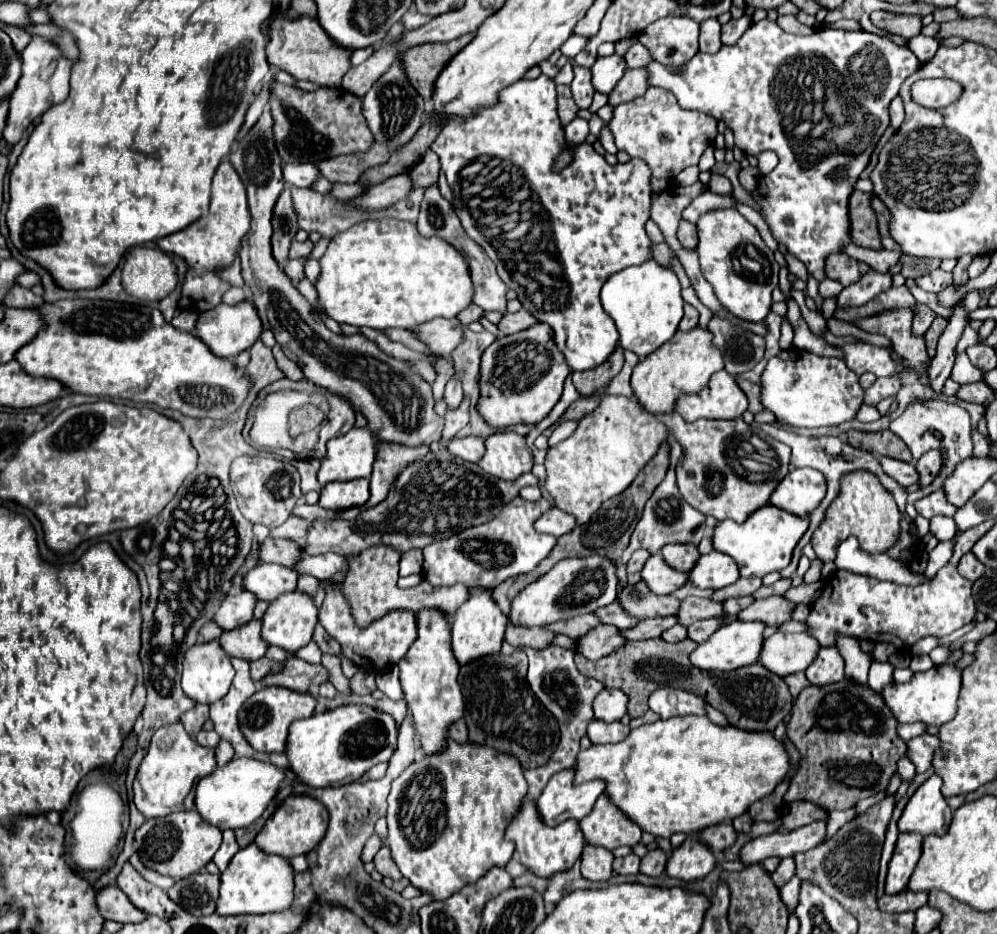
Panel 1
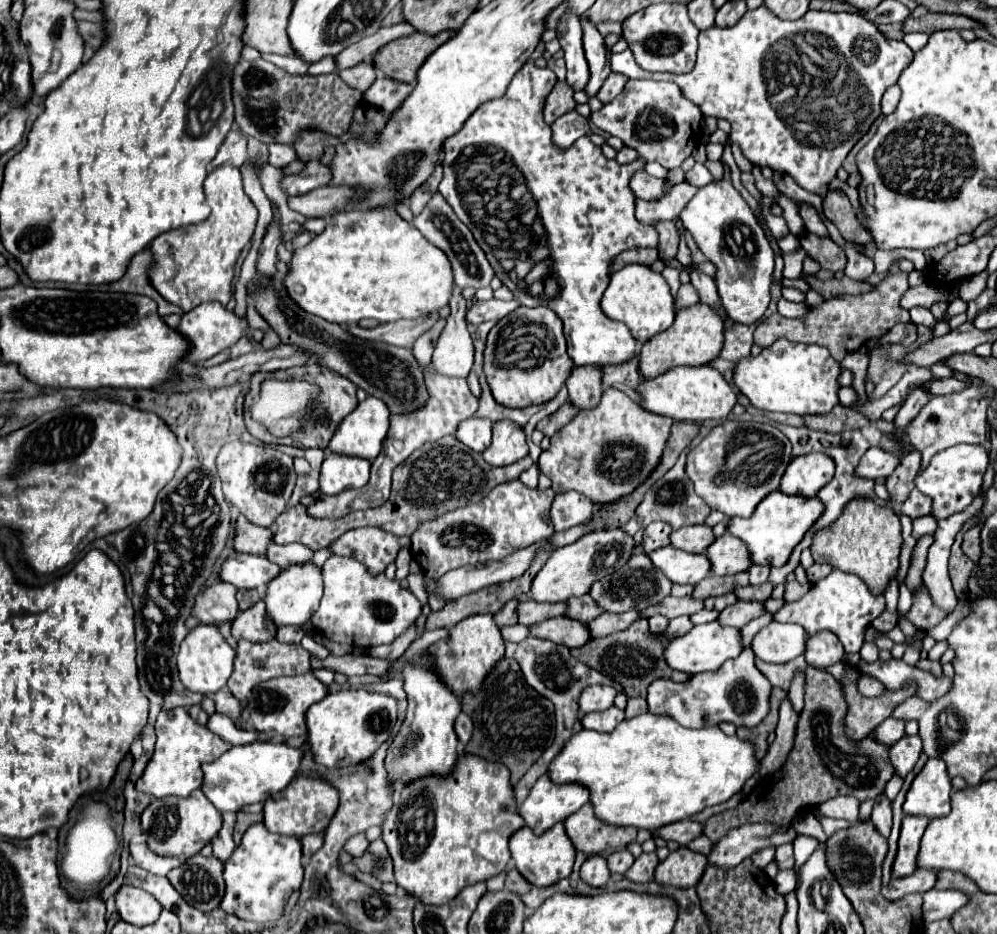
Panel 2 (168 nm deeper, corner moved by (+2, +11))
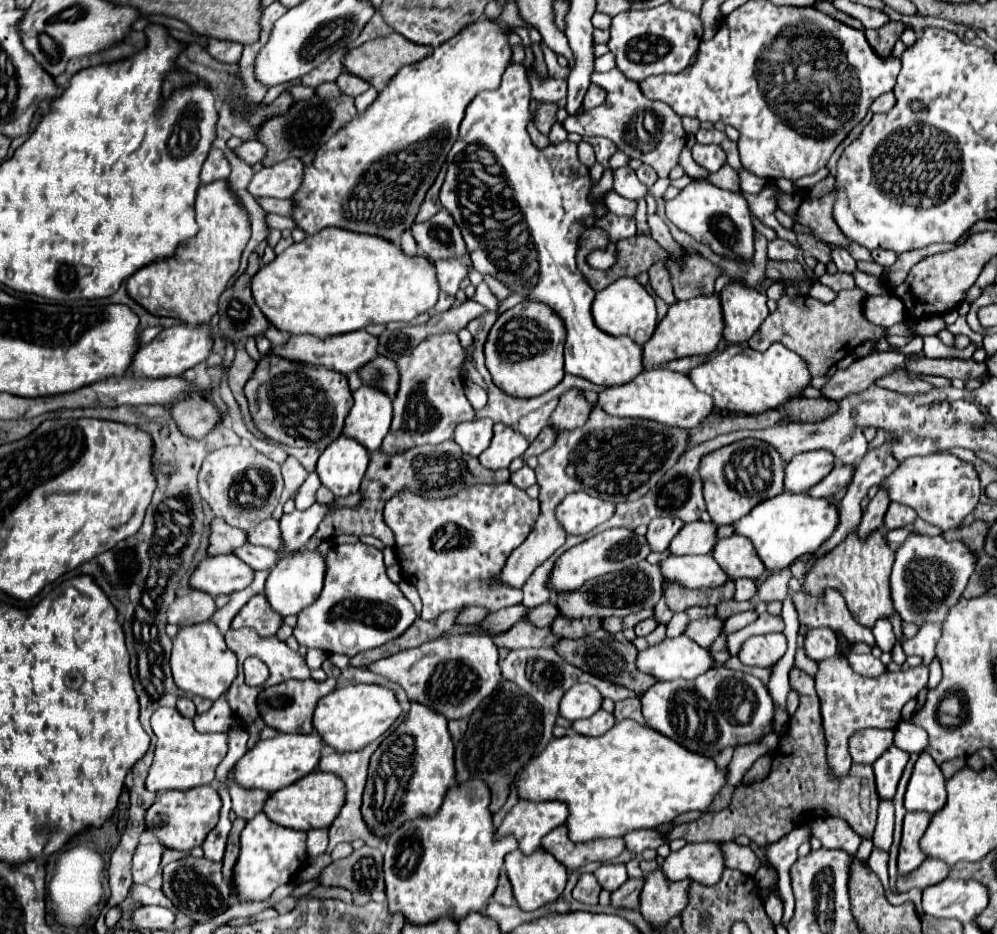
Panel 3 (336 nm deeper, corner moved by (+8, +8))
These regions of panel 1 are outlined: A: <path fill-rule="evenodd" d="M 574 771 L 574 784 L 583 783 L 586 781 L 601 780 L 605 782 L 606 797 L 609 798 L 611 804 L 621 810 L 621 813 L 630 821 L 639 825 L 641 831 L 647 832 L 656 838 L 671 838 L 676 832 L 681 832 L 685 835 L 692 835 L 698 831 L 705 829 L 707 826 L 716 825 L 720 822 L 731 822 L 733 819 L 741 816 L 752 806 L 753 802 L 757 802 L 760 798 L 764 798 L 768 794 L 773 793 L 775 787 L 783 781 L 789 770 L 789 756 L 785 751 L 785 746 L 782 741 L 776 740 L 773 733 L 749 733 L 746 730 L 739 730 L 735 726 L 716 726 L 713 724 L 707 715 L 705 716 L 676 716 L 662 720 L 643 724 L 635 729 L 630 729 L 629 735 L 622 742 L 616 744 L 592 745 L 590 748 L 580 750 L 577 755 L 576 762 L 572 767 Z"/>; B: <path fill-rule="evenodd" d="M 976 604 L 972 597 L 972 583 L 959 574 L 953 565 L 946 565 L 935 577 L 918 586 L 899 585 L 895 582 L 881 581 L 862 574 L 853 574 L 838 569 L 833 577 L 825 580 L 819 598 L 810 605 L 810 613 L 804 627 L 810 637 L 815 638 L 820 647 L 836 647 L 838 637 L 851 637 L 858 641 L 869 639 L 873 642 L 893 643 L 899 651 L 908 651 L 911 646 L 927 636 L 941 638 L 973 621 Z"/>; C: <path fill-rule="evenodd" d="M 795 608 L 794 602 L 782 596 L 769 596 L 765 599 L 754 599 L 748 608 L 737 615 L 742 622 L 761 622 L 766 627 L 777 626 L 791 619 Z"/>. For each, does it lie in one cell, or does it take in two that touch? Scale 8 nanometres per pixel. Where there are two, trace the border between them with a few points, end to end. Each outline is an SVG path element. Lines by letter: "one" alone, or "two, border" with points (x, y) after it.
A: one
B: one
C: one

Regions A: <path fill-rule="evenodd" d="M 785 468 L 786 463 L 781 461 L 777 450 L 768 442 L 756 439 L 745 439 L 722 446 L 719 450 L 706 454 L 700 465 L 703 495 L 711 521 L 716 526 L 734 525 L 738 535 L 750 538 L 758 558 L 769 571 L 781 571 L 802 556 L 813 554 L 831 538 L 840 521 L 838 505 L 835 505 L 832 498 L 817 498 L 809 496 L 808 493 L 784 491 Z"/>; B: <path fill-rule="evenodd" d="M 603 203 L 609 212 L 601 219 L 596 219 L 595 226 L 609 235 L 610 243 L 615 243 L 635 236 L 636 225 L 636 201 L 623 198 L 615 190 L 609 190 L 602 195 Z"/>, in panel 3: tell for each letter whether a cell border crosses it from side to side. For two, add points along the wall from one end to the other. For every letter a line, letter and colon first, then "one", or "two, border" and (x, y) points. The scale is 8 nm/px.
A: two, border (783, 491), (755, 505), (734, 525)
B: two, border (609, 211), (622, 216), (634, 217)

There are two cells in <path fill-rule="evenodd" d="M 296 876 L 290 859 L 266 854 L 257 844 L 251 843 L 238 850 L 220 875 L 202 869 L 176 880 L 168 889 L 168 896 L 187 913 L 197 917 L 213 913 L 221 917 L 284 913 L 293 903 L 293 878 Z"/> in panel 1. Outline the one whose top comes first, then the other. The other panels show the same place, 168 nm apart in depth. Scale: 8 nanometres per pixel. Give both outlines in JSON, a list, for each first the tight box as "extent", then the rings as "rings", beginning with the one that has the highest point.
[{"extent":[216,844,298,917],"rings":[[[257,844],[239,849],[220,874],[220,896],[216,914],[221,917],[284,913],[293,903],[293,878],[298,876],[290,859],[266,854]]]},{"extent":[168,869,220,916],"rings":[[[202,869],[176,880],[168,889],[168,896],[193,916],[211,916],[216,913],[216,902],[220,896],[220,875]]]}]

